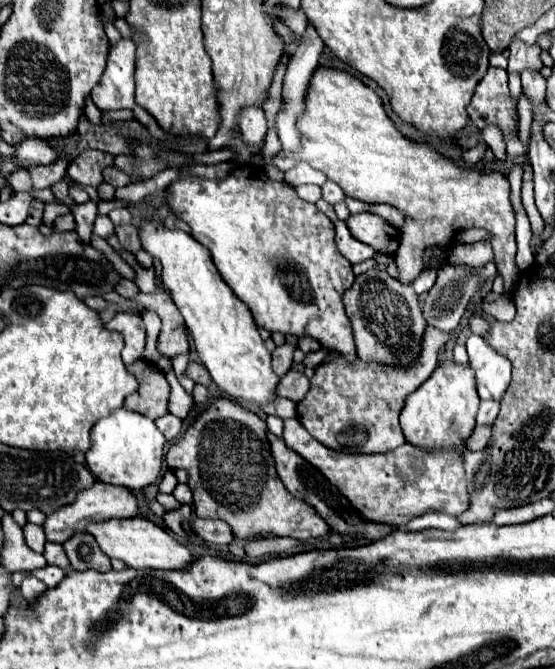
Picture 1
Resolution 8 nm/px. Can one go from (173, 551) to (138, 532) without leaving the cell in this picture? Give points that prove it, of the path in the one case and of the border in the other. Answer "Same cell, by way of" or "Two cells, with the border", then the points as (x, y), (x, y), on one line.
Same cell, by way of (161, 551)

